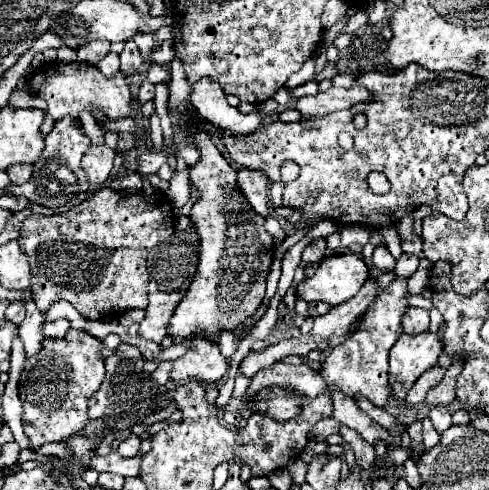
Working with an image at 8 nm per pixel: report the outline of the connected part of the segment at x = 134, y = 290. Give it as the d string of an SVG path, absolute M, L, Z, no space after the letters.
M101 190L93 198L81 202L73 210L55 216L39 216L31 214L23 220L19 230L19 246L29 256L31 264L31 292L35 298L35 306L41 314L45 314L55 302L65 300L77 308L77 312L89 320L107 320L117 312L125 312L131 308L145 310L147 308L147 258L153 246L157 246L163 238L169 238L175 228L171 202L163 194L143 194L131 190Z

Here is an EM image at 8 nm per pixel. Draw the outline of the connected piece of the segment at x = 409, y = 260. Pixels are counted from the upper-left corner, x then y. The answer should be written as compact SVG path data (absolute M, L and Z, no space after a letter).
M401 256L401 260L397 260L393 272L395 272L397 276L409 278L409 276L415 274L417 266L419 266L419 256Z

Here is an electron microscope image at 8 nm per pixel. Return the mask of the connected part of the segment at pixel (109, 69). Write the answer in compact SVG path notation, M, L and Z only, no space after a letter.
M109 52L109 54L107 54L107 56L97 64L97 68L99 68L105 76L111 76L113 72L119 70L119 54Z

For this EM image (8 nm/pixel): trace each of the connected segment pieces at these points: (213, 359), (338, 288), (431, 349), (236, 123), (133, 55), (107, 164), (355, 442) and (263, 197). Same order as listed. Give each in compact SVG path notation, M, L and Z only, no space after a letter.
M195 338L189 346L189 350L173 362L171 380L183 382L183 380L197 380L203 384L219 382L229 370L229 362L221 356L219 348L205 340Z
M355 254L329 256L319 266L313 278L299 282L297 296L309 304L327 302L339 306L353 298L369 278L369 266Z
M423 332L421 336L403 334L389 352L389 386L395 400L405 400L417 378L437 364L443 344L437 334Z
M211 78L193 84L189 100L203 118L207 118L215 126L221 126L233 136L251 134L261 124L259 114L241 114L237 108L233 108L227 102L227 96L223 94L221 86Z
M133 40L125 44L125 50L121 52L121 72L135 72L143 64L143 58L139 54L139 48Z
M107 144L91 146L85 152L81 166L87 172L91 186L99 186L107 180L111 168L113 168L113 160L115 160L115 150L109 148Z
M339 426L339 434L343 436L345 442L351 444L351 448L355 452L355 458L363 466L363 470L369 470L375 462L375 450L369 444L365 444L365 440L361 440L361 436L347 426Z
M241 168L237 172L237 186L247 198L247 204L261 216L269 214L269 178L261 170Z

